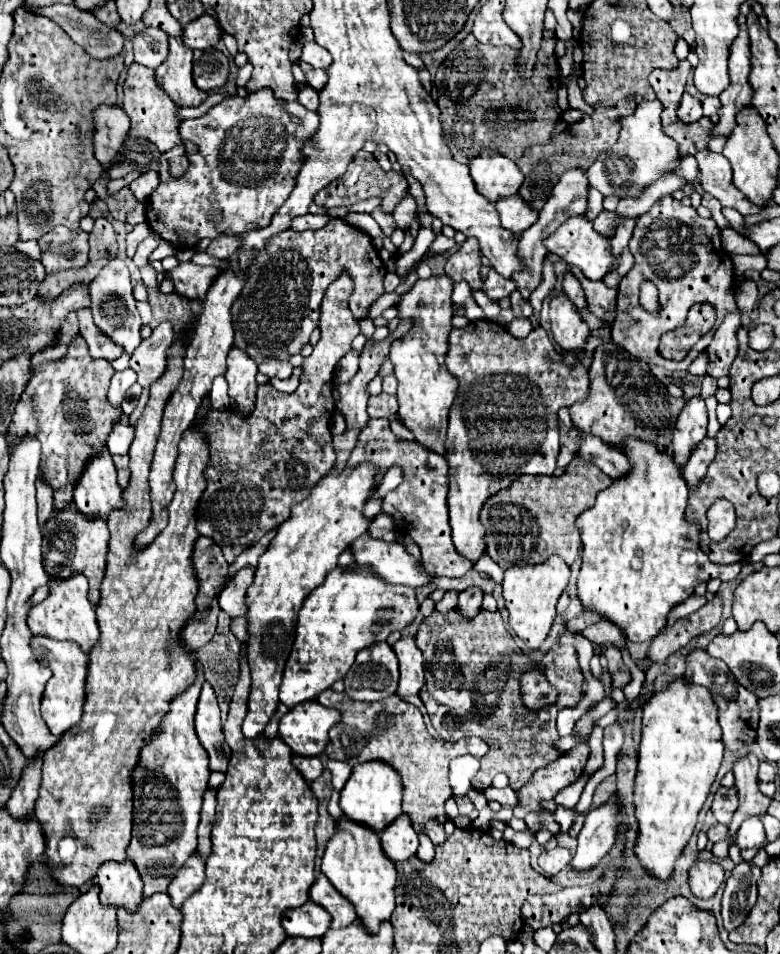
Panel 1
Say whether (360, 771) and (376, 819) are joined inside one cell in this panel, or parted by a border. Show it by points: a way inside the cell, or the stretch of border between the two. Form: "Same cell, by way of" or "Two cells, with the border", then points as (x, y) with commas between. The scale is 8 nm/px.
Same cell, by way of (370, 792)

